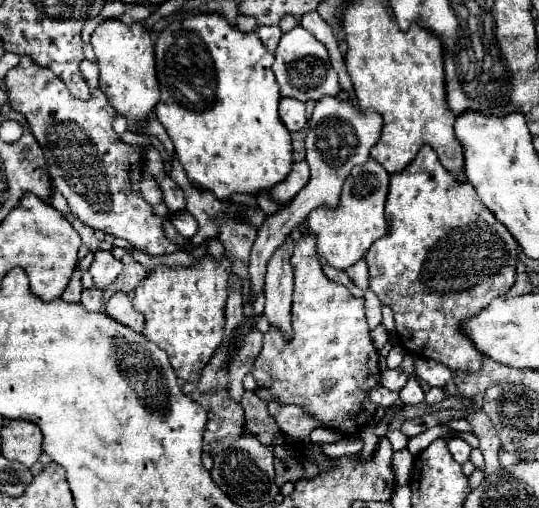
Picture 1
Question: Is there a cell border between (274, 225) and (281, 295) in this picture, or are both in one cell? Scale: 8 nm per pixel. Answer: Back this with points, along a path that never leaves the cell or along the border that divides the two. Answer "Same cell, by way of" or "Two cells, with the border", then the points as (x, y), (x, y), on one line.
Two cells, with the border (263, 292), (267, 264), (269, 263), (271, 256), (273, 256), (273, 254), (283, 245), (283, 242), (285, 242), (285, 240), (289, 237)

